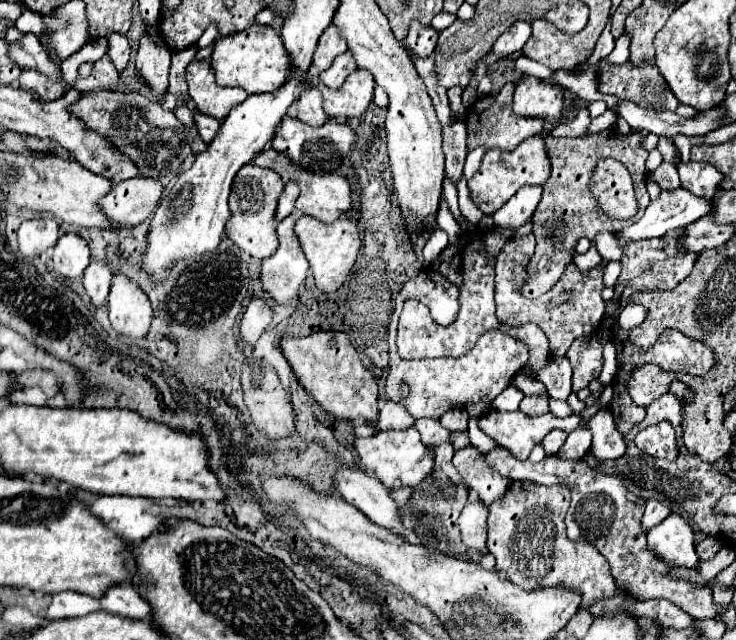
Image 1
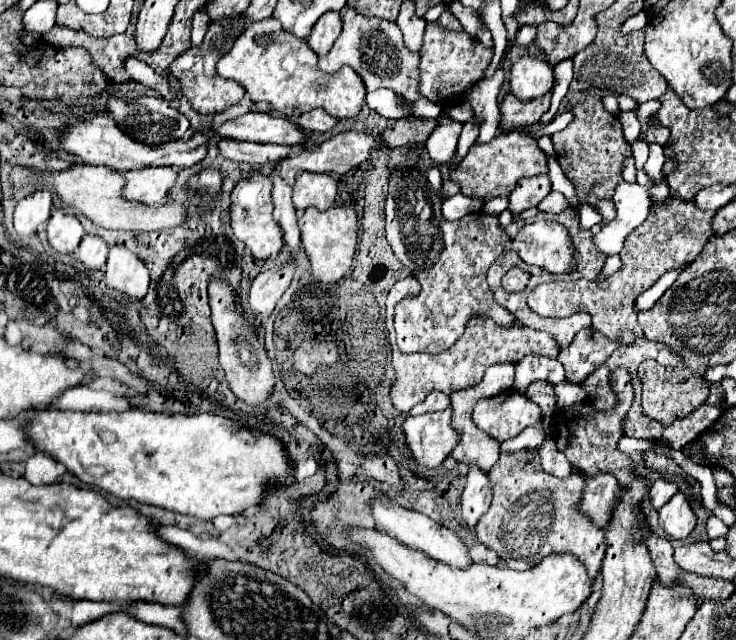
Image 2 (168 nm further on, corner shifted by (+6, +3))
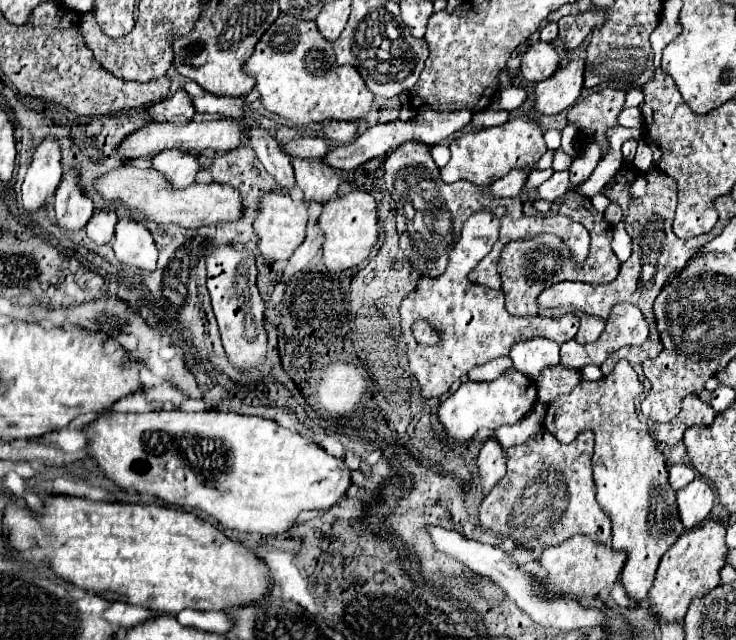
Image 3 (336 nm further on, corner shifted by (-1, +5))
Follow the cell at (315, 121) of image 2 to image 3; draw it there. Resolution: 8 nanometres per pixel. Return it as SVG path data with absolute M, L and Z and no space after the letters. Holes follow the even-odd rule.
M322 121L322 133L326 139L332 141L340 141L340 145L352 141L356 137L356 129L358 125L354 121Z

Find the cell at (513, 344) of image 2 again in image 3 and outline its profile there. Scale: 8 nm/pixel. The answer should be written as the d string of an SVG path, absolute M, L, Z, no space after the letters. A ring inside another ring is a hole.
M474 213L462 227L462 235L450 253L450 265L442 277L430 279L420 277L416 289L406 295L400 303L400 317L402 317L402 337L408 349L408 363L410 371L414 373L420 395L424 399L446 395L450 385L466 375L472 367L484 365L496 357L510 355L514 343L526 341L530 337L546 337L556 341L558 345L570 341L576 335L576 317L564 315L558 319L550 317L512 317L504 307L504 297L500 291L492 291L482 285L474 285L468 279L468 273L477 266L480 259L490 253L492 245L498 239L500 223L492 213ZM416 319L430 321L436 329L444 333L444 341L436 347L420 345L412 337L412 323Z

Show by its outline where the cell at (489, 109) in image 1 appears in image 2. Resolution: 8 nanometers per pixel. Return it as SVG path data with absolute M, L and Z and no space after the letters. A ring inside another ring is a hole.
M507 93L505 101L501 103L501 129L511 131L515 127L539 123L541 115L547 113L549 103L551 103L551 93L537 97L533 101L521 101L513 93Z

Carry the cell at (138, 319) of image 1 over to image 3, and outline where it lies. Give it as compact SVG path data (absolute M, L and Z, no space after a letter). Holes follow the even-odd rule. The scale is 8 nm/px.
M128 219L118 221L112 249L122 265L138 267L148 273L156 269L156 261L158 261L156 245L148 229L138 225L136 221L128 221Z

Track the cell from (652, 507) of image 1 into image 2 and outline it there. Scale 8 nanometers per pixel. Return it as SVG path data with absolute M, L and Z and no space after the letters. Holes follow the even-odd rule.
M657 479L651 489L649 489L649 499L653 509L661 509L675 493L679 491L679 485L675 481L667 481L667 479Z

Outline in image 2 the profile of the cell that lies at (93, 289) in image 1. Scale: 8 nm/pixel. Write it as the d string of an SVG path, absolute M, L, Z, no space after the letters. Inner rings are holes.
M85 235L85 239L81 239L81 245L77 249L77 257L81 259L81 263L91 269L103 269L107 253L109 245L97 235Z

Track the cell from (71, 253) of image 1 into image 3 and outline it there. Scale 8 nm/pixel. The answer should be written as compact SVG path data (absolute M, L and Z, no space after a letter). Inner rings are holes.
M70 171L62 177L62 183L58 185L54 195L54 211L58 225L68 231L80 231L90 221L94 213L94 205L92 199L82 195L78 187L76 171Z

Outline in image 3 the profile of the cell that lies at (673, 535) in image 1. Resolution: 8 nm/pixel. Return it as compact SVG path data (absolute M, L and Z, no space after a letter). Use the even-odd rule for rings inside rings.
M694 479L690 485L676 491L676 503L682 525L686 531L690 531L706 521L714 505L714 491L706 481Z

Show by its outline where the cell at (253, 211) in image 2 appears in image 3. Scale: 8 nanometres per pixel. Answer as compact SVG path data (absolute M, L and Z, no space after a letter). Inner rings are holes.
M270 191L264 193L258 201L258 215L252 223L254 233L260 237L260 251L266 259L278 261L278 259L288 259L294 249L304 241L306 237L306 223L308 223L308 203L304 201L292 201L290 195Z

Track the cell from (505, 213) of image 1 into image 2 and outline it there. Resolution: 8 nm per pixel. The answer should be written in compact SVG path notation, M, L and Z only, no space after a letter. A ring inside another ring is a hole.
M539 175L533 179L521 179L513 193L509 195L509 209L519 215L525 209L537 207L541 199L551 193L551 179L549 175Z

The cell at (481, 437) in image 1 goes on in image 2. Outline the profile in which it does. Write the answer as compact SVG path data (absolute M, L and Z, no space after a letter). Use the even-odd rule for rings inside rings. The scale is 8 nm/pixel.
M537 421L535 425L527 427L525 431L521 431L517 437L505 441L501 445L501 451L521 451L525 449L539 449L541 443L545 441L545 431L543 431L543 423Z

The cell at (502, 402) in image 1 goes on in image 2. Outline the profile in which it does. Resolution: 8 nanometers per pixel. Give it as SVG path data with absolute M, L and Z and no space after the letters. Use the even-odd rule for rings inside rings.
M527 355L519 363L515 363L515 391L525 393L529 383L539 379L557 385L565 379L565 371L557 359L549 359L543 355Z

